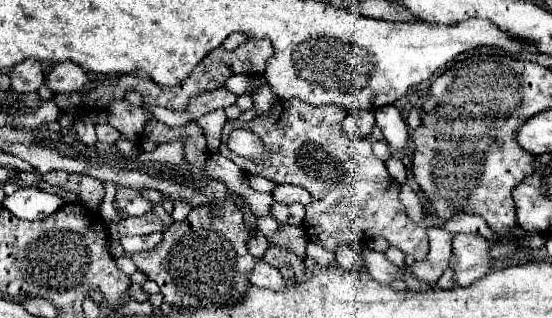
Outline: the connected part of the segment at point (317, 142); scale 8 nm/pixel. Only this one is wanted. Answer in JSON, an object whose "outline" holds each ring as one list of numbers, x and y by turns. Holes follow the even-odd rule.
{"outline":[[300,98,278,100,268,114,256,116,250,122,226,122,222,130,220,154,238,164,246,174,268,178,276,184,298,184,312,194,312,204,305,206,304,232,314,244,336,252,338,246,354,240,368,240,382,236,390,246,402,250,414,260,424,260,428,254,426,228,434,226,430,220,414,224,408,220,404,206,398,200,400,184,388,174,384,162,372,154,370,140,350,140,342,130,346,108,336,104,312,106],[234,128,244,128,262,138,270,158,266,164,254,164,228,150,228,134]]}

